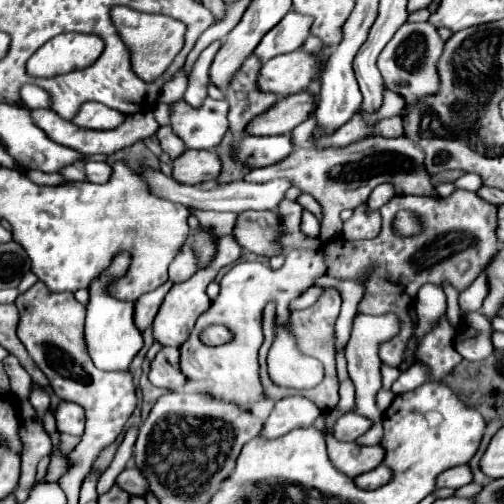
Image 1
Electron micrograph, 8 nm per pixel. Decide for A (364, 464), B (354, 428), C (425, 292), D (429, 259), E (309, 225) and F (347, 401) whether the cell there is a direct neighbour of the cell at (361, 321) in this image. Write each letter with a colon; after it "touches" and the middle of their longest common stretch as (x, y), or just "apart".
A: touches (367, 445)
B: touches (367, 417)
C: apart
D: touches (389, 338)
E: apart
F: touches (354, 388)

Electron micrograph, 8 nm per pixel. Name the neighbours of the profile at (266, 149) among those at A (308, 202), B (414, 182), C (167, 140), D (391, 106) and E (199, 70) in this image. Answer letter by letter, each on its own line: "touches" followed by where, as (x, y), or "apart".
A: apart
B: touches (275, 162)
C: apart
D: apart
E: apart

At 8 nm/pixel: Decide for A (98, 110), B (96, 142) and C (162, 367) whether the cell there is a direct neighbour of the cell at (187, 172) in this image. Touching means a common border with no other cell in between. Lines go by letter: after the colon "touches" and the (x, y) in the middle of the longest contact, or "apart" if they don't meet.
A: apart
B: apart
C: apart

